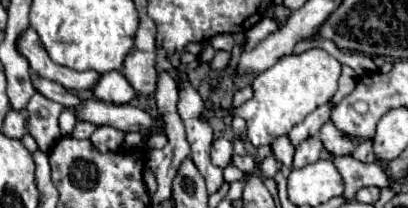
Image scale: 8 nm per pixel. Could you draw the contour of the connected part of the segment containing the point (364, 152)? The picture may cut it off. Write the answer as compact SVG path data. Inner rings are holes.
M362 139L362 141L356 145L352 157L354 157L354 159L360 159L360 161L364 161L364 163L374 163L374 161L376 161L376 155L374 155L374 149L372 149L372 139Z

